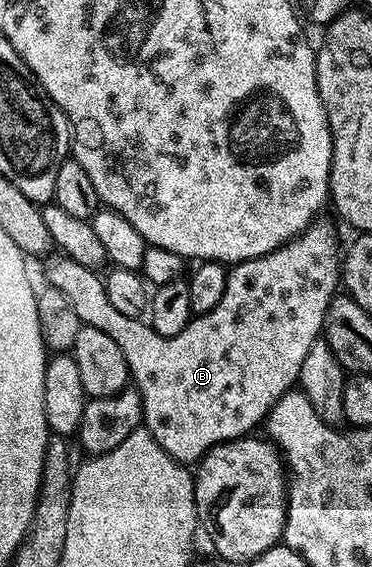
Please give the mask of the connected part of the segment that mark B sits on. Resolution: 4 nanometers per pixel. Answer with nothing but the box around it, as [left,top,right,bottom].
[43,218,343,466]

